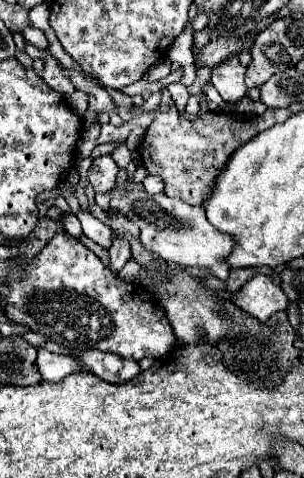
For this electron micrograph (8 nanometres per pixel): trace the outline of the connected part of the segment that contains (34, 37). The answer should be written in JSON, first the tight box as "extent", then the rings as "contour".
{"extent":[20,26,50,54],"contour":[[[26,26],[26,28],[20,30],[20,34],[24,36],[26,42],[30,42],[30,44],[34,44],[36,48],[40,48],[42,52],[50,54],[50,42],[48,42],[46,34],[44,34],[40,28],[36,28],[36,26]]]}

